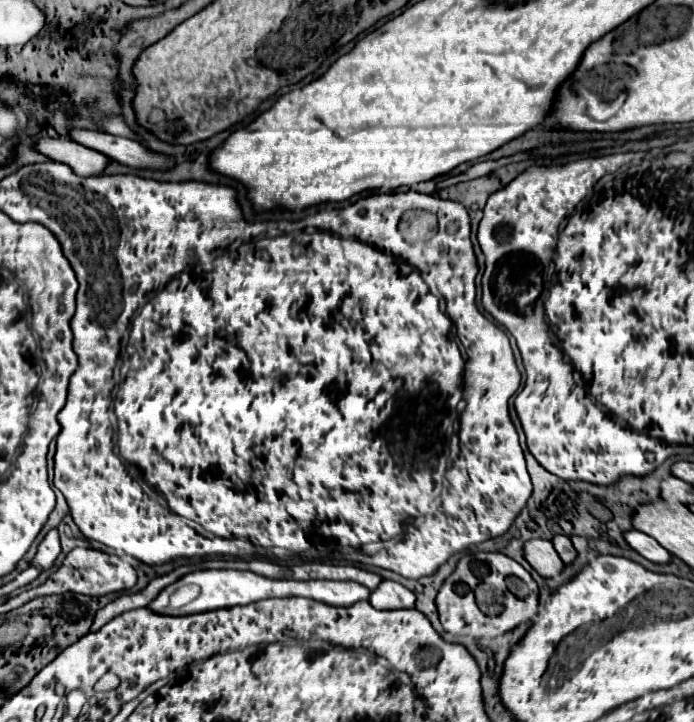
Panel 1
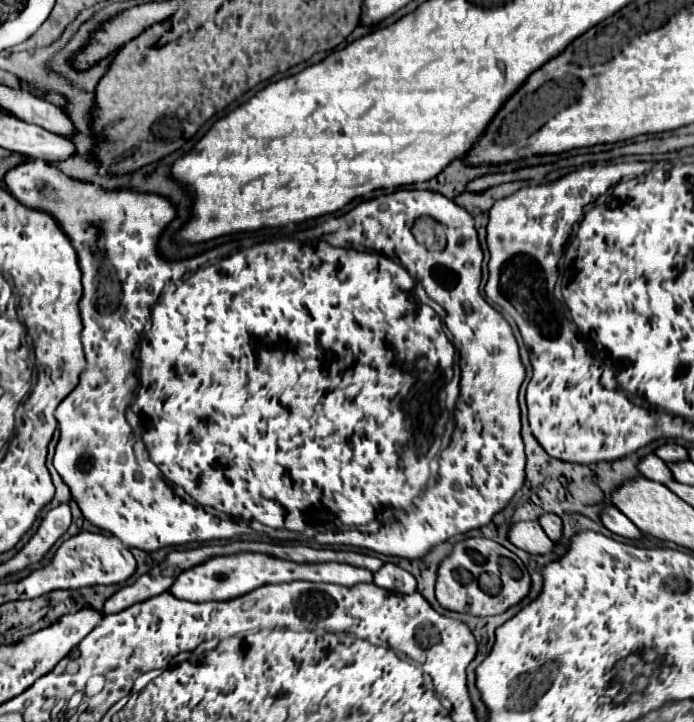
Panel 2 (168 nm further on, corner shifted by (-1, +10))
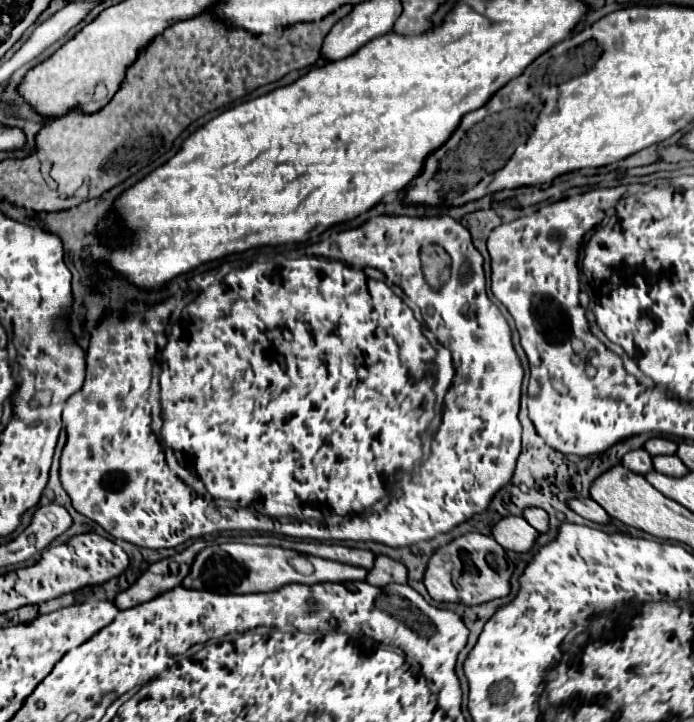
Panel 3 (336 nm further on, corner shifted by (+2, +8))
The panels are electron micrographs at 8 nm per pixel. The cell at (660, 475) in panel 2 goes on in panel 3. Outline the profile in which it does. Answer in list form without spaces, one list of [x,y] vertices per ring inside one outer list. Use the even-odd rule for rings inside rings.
[[[638,448],[638,450],[628,452],[622,458],[622,466],[630,468],[630,470],[634,470],[638,474],[646,474],[646,470],[652,470],[652,456],[644,448]]]

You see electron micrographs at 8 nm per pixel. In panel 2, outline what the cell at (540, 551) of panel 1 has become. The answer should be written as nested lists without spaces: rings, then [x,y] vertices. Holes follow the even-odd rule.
[[[517,522],[509,530],[509,540],[517,548],[521,548],[521,550],[533,554],[533,556],[551,554],[555,550],[555,542],[551,542],[547,538],[547,534],[539,526],[539,522]]]

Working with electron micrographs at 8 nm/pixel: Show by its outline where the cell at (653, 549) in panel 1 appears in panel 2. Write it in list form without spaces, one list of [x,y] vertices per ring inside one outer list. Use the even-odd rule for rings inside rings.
[[[607,506],[603,512],[601,512],[601,522],[607,530],[619,534],[619,536],[625,536],[625,538],[631,538],[631,540],[639,540],[643,538],[643,532],[625,516],[621,514],[615,506]]]

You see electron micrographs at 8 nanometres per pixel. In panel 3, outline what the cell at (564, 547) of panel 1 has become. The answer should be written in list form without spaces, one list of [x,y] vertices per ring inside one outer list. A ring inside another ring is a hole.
[[[534,506],[532,508],[526,508],[524,510],[524,518],[538,532],[546,532],[548,530],[548,514],[542,508],[534,508]]]

